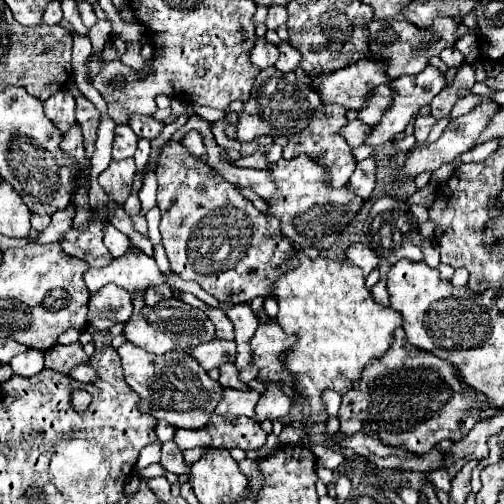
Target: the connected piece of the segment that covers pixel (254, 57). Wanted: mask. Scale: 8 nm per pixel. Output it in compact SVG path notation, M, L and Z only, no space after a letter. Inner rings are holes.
M257 38L255 46L253 46L253 50L251 50L251 62L253 62L255 66L259 66L261 70L265 70L265 68L275 66L277 58L279 58L277 46L271 46L267 40L259 40L259 38Z

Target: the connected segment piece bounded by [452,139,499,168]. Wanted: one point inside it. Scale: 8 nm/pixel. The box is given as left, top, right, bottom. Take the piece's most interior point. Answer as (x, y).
(479, 153)

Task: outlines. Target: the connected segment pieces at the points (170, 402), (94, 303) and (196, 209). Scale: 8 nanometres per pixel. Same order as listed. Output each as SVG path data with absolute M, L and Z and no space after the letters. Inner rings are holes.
M125 342L117 352L121 356L127 384L141 396L141 412L165 420L173 428L199 430L203 428L203 424L207 424L209 416L213 414L223 396L223 386L217 380L211 380L207 370L199 368L197 360L191 354L171 350L157 356L131 342Z
M107 284L95 296L91 294L87 320L89 324L95 324L99 330L109 330L117 322L127 322L131 312L133 312L133 302L129 294L115 284Z
M177 142L165 144L163 154L161 154L161 164L157 168L157 206L161 210L161 236L163 236L163 246L171 264L171 270L179 274L183 280L195 280L205 292L215 296L217 300L223 302L249 302L257 296L271 296L271 280L275 276L283 276L283 272L289 272L299 264L297 258L297 248L291 240L287 240L281 234L279 220L273 216L267 216L259 212L251 200L243 198L237 186L227 184L223 176L217 172L211 172L203 160L189 156ZM193 232L193 260L191 260L191 240Z

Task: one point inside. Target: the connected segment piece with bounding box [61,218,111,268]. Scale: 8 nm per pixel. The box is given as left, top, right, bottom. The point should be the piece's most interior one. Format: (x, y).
(85, 244)

